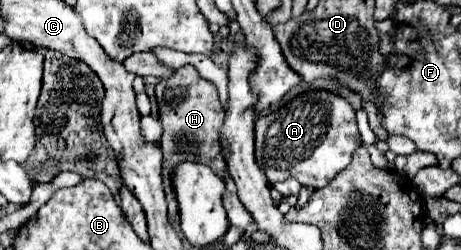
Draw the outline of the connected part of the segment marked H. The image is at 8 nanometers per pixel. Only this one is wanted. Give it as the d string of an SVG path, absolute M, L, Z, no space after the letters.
M192 64L174 72L172 78L160 80L156 86L156 100L158 100L158 118L164 126L162 138L156 142L162 148L162 176L166 182L166 200L168 200L168 214L170 218L178 216L178 202L172 186L172 170L182 162L200 162L212 168L214 174L224 178L226 174L226 160L220 154L218 134L224 122L224 108L218 100L218 90L210 80L200 78Z

